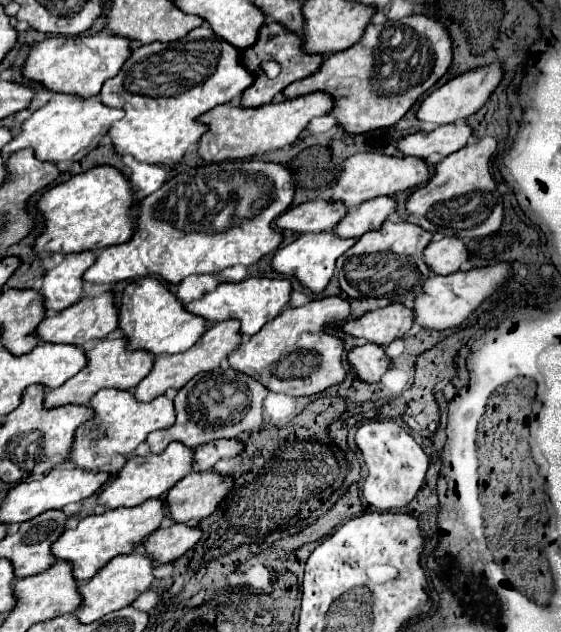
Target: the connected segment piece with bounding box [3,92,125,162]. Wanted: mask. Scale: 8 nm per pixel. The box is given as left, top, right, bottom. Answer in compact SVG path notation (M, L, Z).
M55 94L43 108L35 110L25 122L19 136L15 136L3 150L3 154L11 154L23 148L33 148L35 156L45 162L63 162L63 160L81 160L91 150L95 150L101 138L109 132L115 120L121 120L125 110L103 104L99 98L89 96L83 98L77 94Z

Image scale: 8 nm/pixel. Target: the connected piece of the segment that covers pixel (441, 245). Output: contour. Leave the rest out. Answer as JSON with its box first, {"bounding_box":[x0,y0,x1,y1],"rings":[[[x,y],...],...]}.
{"bounding_box":[425,238,469,274],"rings":[[[443,238],[439,242],[431,242],[425,248],[425,262],[429,262],[435,274],[453,274],[467,260],[469,260],[467,246],[459,238]]]}

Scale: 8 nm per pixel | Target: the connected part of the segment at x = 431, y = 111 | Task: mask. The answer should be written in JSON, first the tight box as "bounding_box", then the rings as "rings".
{"bounding_box":[417,62,503,124],"rings":[[[491,62],[487,66],[481,66],[481,68],[475,68],[475,70],[469,70],[469,72],[463,72],[459,76],[455,76],[453,80],[445,82],[441,88],[437,88],[435,92],[431,92],[419,112],[417,112],[417,118],[421,122],[427,122],[427,124],[451,124],[455,120],[465,120],[467,116],[475,114],[487,100],[489,96],[495,92],[495,88],[501,84],[503,80],[503,64],[501,62]]]}

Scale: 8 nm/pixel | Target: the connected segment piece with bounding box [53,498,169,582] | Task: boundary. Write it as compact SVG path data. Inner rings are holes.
M163 498L145 500L143 504L135 508L115 508L107 510L105 514L87 516L79 522L79 526L69 528L63 532L63 536L53 544L53 554L57 558L65 558L73 562L73 576L81 580L93 578L107 562L111 562L115 556L133 552L133 548L139 548L149 534L161 528L161 522L169 516L169 504Z

